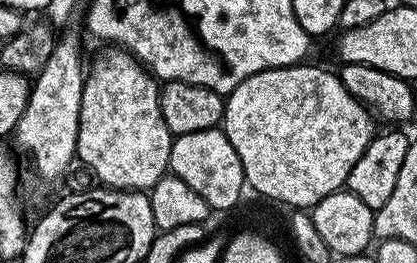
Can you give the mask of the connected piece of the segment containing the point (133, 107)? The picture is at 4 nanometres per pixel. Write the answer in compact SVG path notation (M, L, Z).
M106 48L98 58L94 71L85 75L80 100L80 124L78 125L77 161L90 166L90 170L99 178L103 187L111 190L150 189L167 177L170 170L170 149L174 138L164 116L160 112L159 83L153 74L134 57L121 48Z

